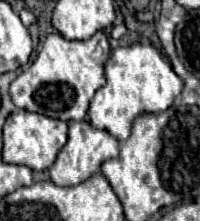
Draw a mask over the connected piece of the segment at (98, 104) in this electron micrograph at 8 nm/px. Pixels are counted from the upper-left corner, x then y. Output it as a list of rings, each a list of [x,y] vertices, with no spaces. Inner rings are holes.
[[[135,42],[131,46],[119,46],[111,52],[105,64],[107,86],[99,88],[89,106],[89,122],[95,128],[107,130],[119,142],[129,138],[131,122],[143,112],[163,112],[167,110],[175,94],[183,90],[183,80],[173,72],[171,64],[165,62],[161,52],[151,42]]]

